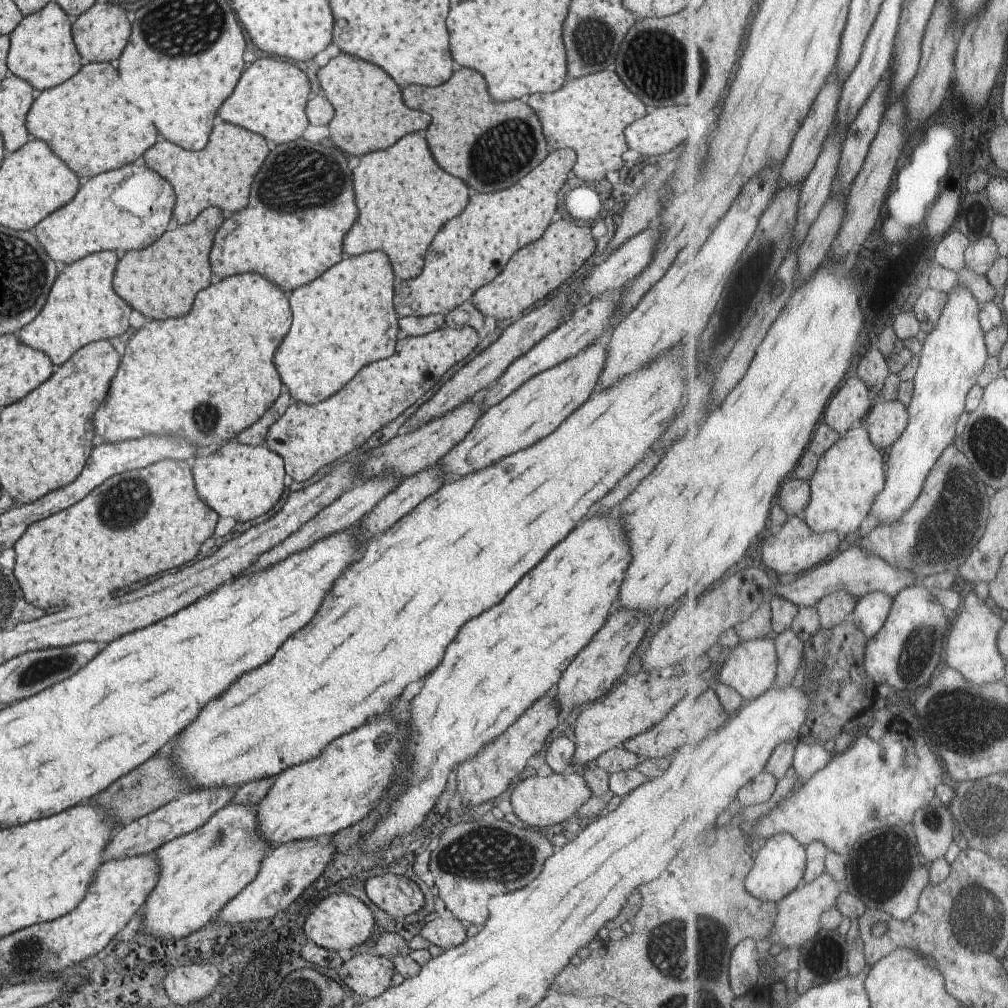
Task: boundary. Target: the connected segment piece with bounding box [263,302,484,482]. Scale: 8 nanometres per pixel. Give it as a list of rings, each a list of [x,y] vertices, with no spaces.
[[[463,303],[450,310],[444,316],[444,324],[436,331],[423,336],[399,339],[390,357],[379,359],[363,366],[359,372],[347,381],[337,393],[327,397],[316,405],[306,405],[292,402],[284,413],[269,427],[263,444],[283,459],[286,480],[301,482],[311,478],[319,468],[343,458],[355,447],[369,440],[377,430],[397,418],[405,408],[411,406],[432,386],[435,386],[441,376],[459,360],[467,358],[480,341],[477,333],[483,328],[483,315],[470,303]]]

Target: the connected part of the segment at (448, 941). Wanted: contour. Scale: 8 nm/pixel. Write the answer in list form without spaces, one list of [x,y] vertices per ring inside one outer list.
[[[437,917],[426,922],[418,934],[425,938],[429,944],[435,944],[443,950],[459,946],[465,939],[465,924],[462,924],[457,918],[443,919]]]

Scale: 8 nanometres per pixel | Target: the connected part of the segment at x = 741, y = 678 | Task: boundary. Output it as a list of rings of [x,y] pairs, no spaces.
[[[776,639],[741,641],[736,648],[727,653],[729,654],[729,660],[727,660],[721,672],[721,681],[735,687],[748,702],[758,699],[767,691],[775,688],[780,667]]]

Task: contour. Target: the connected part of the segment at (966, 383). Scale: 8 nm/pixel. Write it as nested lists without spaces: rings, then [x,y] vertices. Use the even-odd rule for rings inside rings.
[[[960,282],[949,293],[947,304],[943,307],[938,325],[926,336],[920,352],[918,373],[914,378],[916,382],[914,397],[908,406],[910,423],[903,436],[891,447],[887,461],[888,481],[884,491],[879,494],[872,508],[872,514],[877,514],[877,520],[880,523],[890,523],[902,519],[906,512],[913,508],[919,496],[921,496],[921,492],[923,492],[925,480],[931,474],[933,466],[937,464],[941,454],[957,440],[957,424],[959,424],[961,414],[967,411],[968,396],[973,387],[978,384],[979,377],[986,370],[988,360],[991,358],[990,349],[986,343],[987,332],[980,321],[982,307],[983,305],[975,296],[972,288]]]

